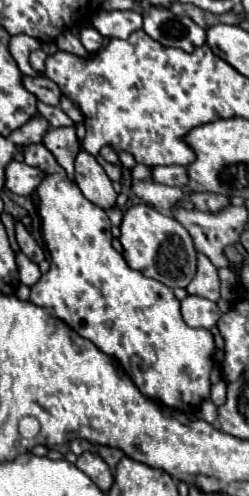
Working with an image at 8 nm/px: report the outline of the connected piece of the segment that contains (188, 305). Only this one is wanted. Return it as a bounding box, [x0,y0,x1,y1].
[181,295,219,329]

